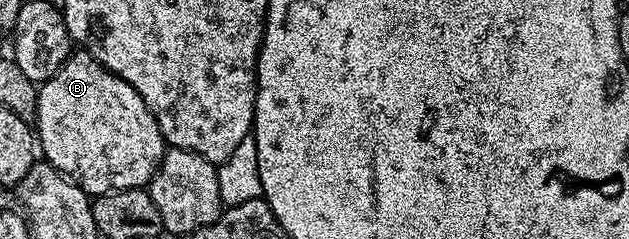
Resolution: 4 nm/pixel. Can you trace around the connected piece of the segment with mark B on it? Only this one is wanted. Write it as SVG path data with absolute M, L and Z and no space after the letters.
M85 51L71 52L64 64L38 85L34 121L36 145L41 156L42 153L46 156L43 157L45 164L69 177L87 195L149 186L168 148L152 111L139 93L128 83L124 83L124 79L108 72L91 53Z

